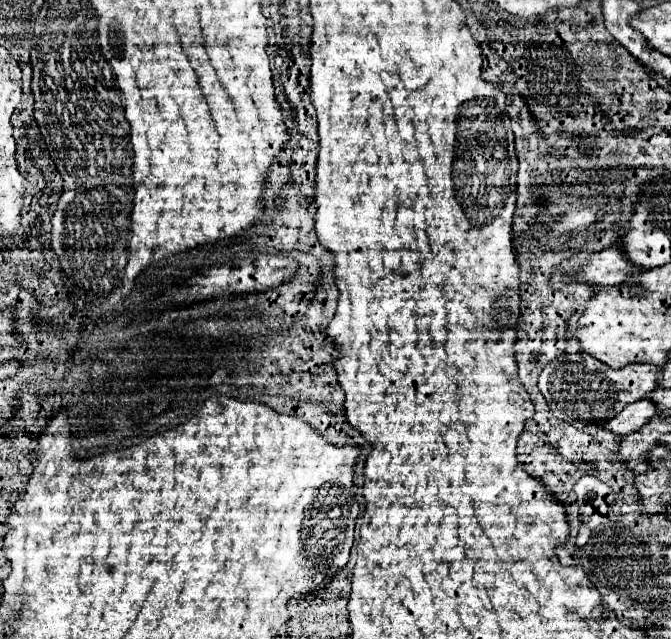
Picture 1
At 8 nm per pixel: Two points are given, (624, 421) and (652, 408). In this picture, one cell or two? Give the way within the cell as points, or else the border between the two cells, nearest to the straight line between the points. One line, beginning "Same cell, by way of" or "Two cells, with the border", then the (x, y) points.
Same cell, by way of (637, 415)

